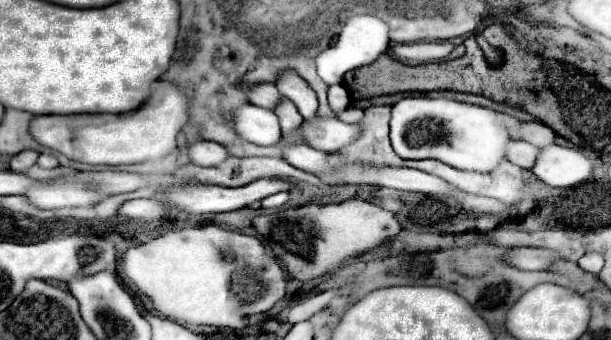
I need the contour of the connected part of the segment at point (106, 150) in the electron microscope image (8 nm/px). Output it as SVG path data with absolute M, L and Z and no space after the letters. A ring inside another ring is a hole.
M157 81L151 85L151 95L149 99L135 111L129 111L129 113L121 113L121 115L113 115L113 113L83 113L83 115L39 115L31 121L31 135L45 147L53 149L53 151L59 151L63 153L65 157L73 159L73 161L79 161L79 163L89 163L89 165L131 165L131 163L145 163L145 161L153 161L153 159L161 159L161 157L167 157L171 153L177 151L177 135L181 133L181 129L187 125L187 107L191 103L187 103L187 95L171 81Z

